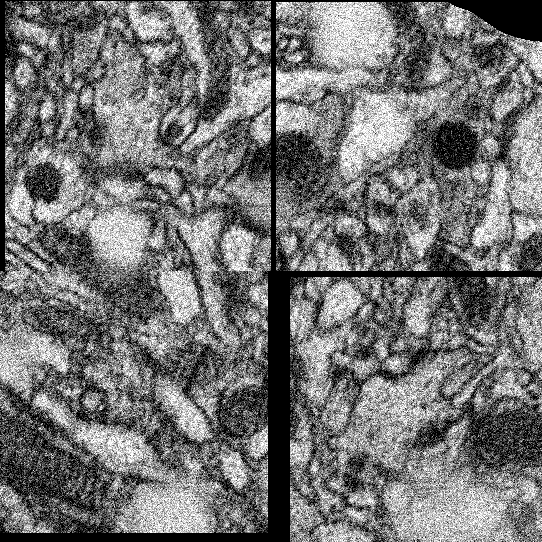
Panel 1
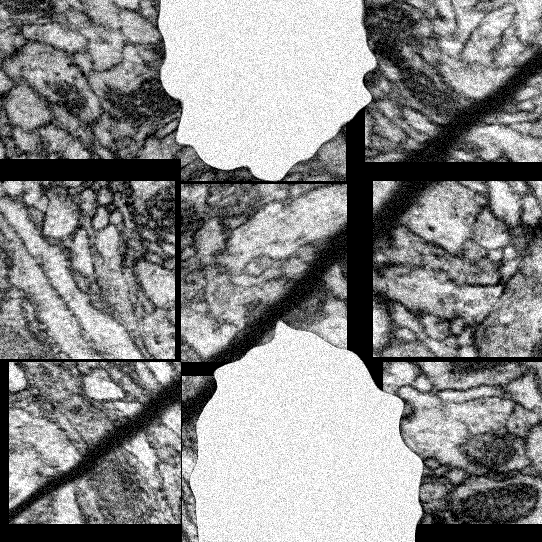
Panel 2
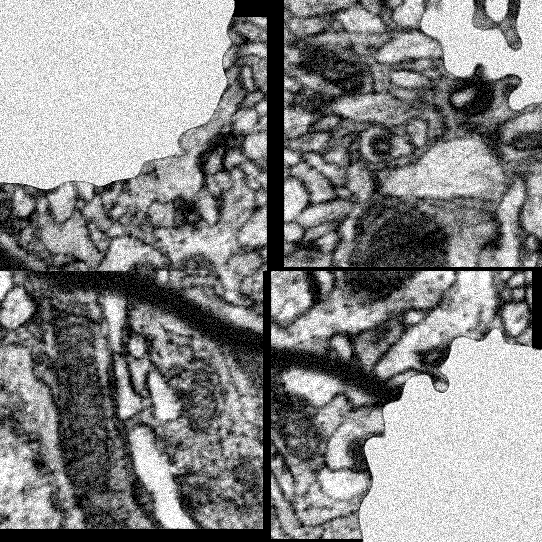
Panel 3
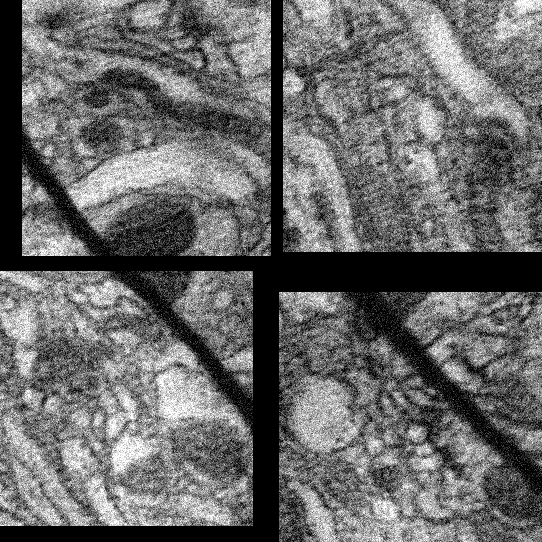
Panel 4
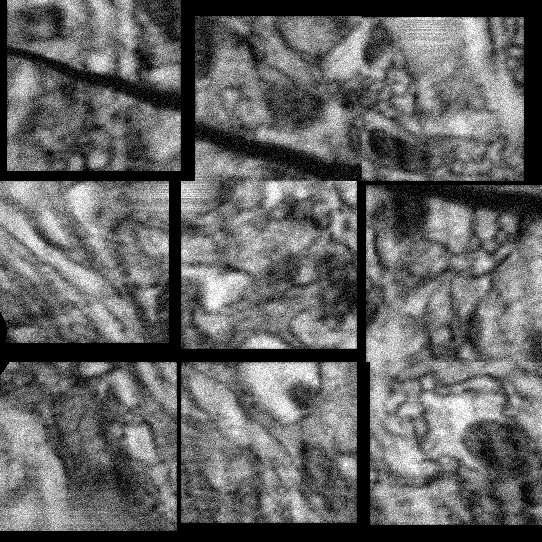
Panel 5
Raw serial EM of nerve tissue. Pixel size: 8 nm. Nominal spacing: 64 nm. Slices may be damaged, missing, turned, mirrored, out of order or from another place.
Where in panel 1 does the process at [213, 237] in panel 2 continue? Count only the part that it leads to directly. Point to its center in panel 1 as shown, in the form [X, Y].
[299, 319]

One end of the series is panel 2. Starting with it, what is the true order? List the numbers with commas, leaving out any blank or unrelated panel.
2, 5, 4, 3, 1

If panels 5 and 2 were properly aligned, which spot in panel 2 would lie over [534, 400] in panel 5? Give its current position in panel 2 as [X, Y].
[541, 411]

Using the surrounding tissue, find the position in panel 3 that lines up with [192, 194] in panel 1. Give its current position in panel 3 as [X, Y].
[337, 350]

